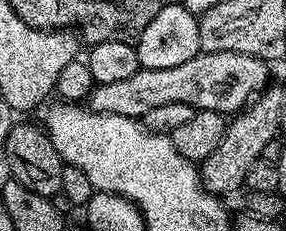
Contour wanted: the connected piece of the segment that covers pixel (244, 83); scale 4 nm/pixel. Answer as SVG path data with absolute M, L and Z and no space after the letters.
M231 51L200 53L179 67L139 69L125 81L97 84L90 93L88 106L102 115L119 115L136 120L141 120L148 109L156 109L156 105L165 103L183 103L200 111L237 113L266 90L266 67L263 60L251 55Z

